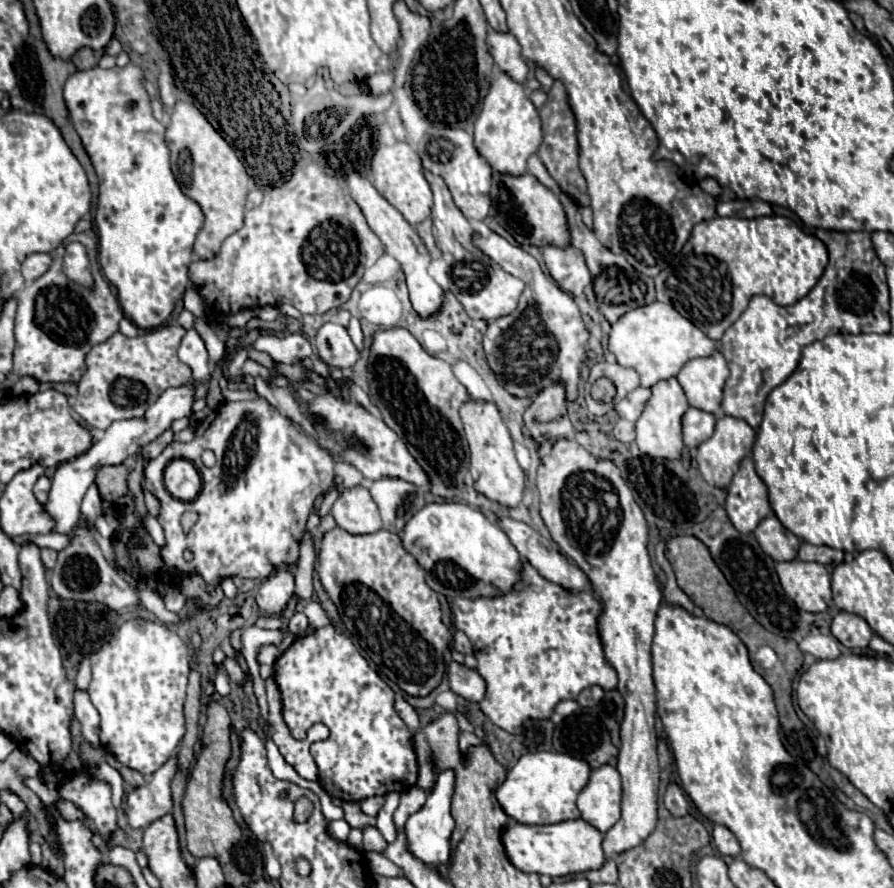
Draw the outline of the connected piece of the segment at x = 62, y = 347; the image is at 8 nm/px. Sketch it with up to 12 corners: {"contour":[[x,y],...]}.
{"contour":[[76,233],[94,287],[50,269],[22,289],[14,373],[78,383],[84,357],[124,317],[98,263]]}

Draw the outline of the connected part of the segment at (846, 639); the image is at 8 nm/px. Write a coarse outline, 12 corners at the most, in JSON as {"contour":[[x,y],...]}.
{"contour":[[840,611],[832,619],[832,635],[844,647],[866,647],[870,625]]}

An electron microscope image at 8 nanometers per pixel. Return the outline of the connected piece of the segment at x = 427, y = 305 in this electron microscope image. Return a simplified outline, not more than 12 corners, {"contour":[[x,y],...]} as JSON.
{"contour":[[368,179],[346,185],[388,255],[400,261],[414,311],[444,305],[430,253],[414,227]]}

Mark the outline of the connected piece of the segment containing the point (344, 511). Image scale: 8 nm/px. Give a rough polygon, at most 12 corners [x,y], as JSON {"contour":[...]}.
{"contour":[[366,485],[342,487],[332,507],[336,525],[352,535],[382,529]]}

